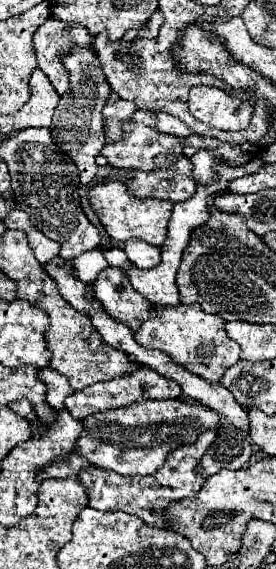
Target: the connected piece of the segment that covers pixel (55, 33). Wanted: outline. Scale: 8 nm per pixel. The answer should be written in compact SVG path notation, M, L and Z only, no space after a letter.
M47 19L37 29L33 37L33 45L37 53L37 67L49 77L51 85L59 95L67 93L69 87L69 73L63 65L63 57L67 55L67 51L79 45L95 53L93 37L87 33L85 27L79 25L67 27L63 25L63 21L55 21L55 19Z

